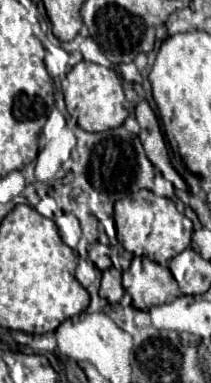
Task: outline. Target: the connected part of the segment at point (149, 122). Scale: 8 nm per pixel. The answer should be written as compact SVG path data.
M140 99L136 103L136 119L142 127L140 131L140 141L144 145L144 151L148 155L148 159L152 161L152 165L168 179L172 181L176 187L186 187L182 177L172 169L170 165L170 159L168 159L168 149L166 149L166 143L164 143L164 137L162 137L162 131L160 131L160 125L158 125L158 119L152 111L152 107L148 105L146 99Z

